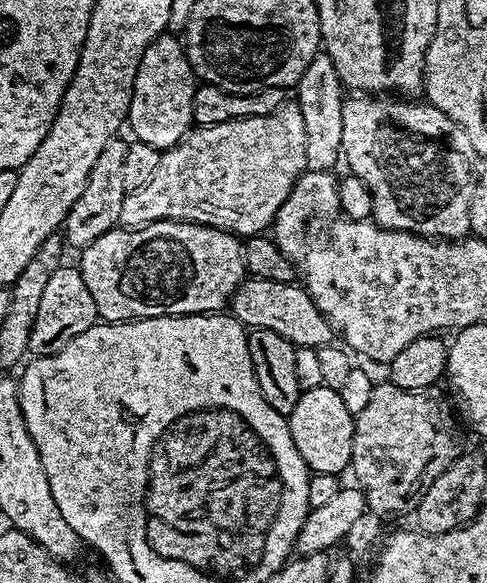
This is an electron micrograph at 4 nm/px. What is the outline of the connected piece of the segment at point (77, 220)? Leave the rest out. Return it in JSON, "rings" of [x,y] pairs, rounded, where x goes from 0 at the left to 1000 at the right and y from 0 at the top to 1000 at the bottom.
{"rings":[[[234,238],[209,252],[209,266],[193,280],[193,293],[185,293],[185,307],[177,307],[177,321],[168,321],[168,334],[136,369],[127,388],[127,405],[150,429],[162,431],[201,410],[218,396],[240,391],[251,362],[255,322],[251,321],[251,280],[259,274],[263,249]]]}

